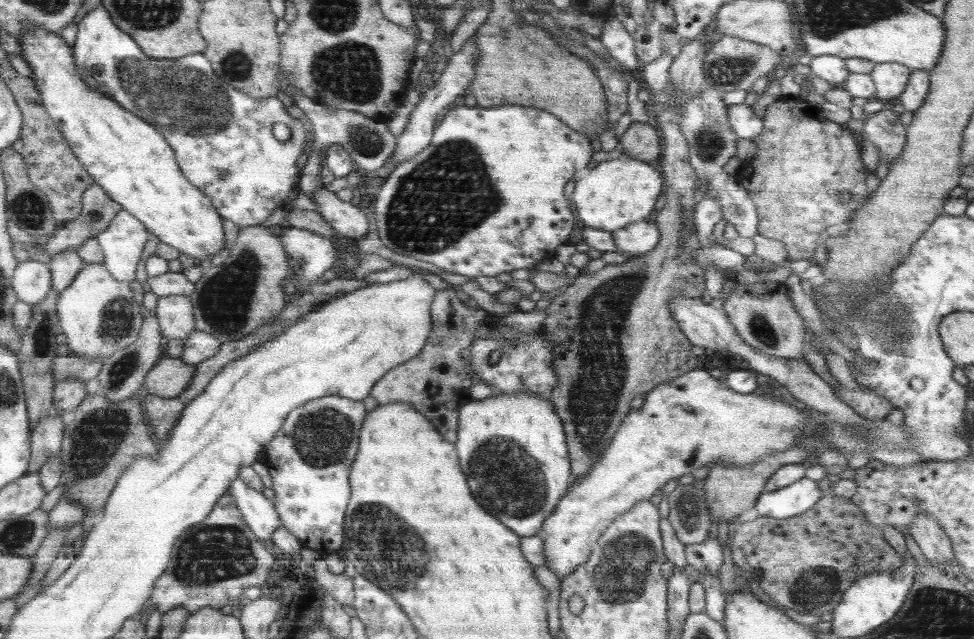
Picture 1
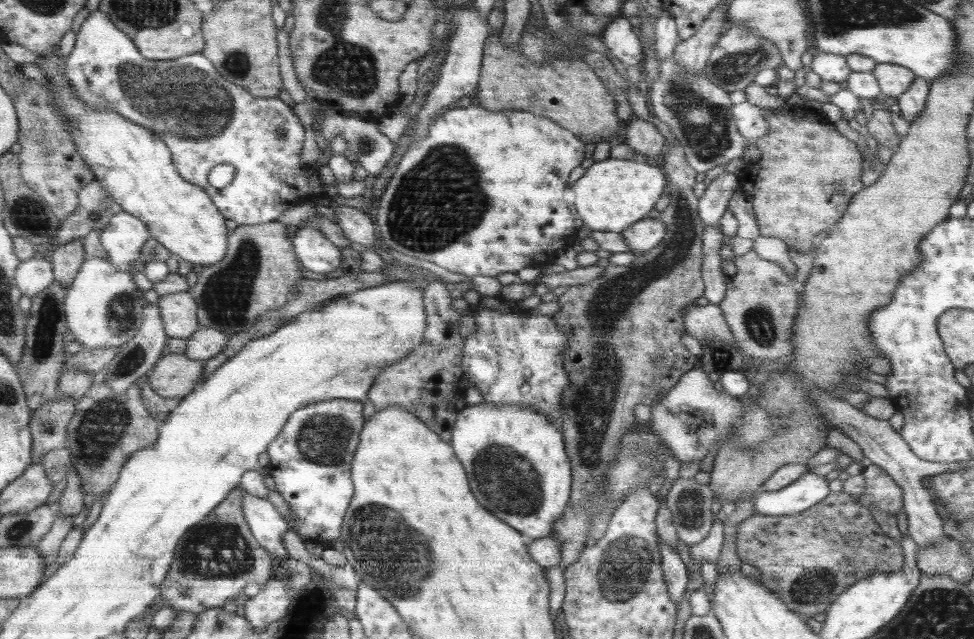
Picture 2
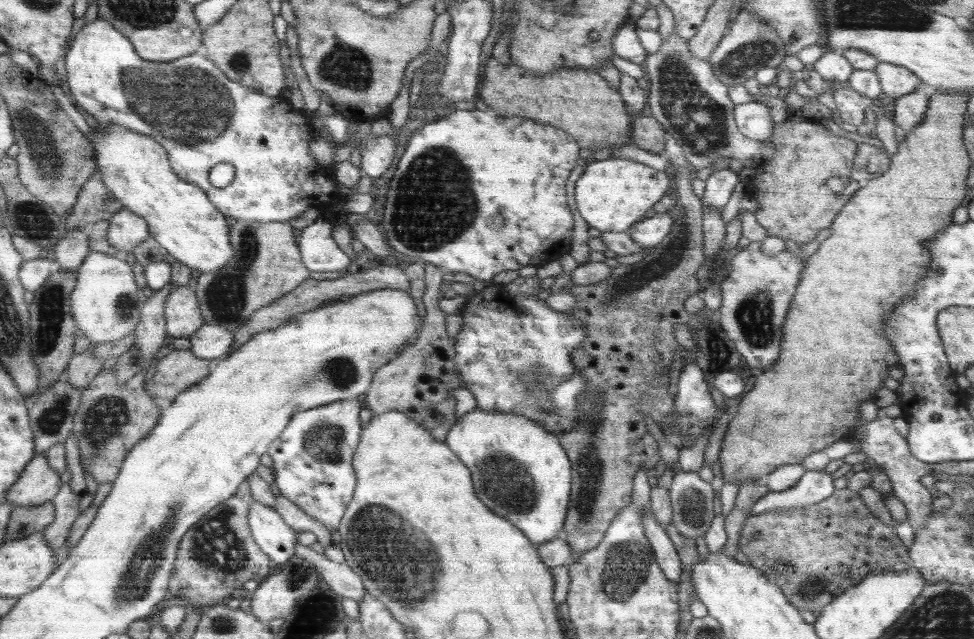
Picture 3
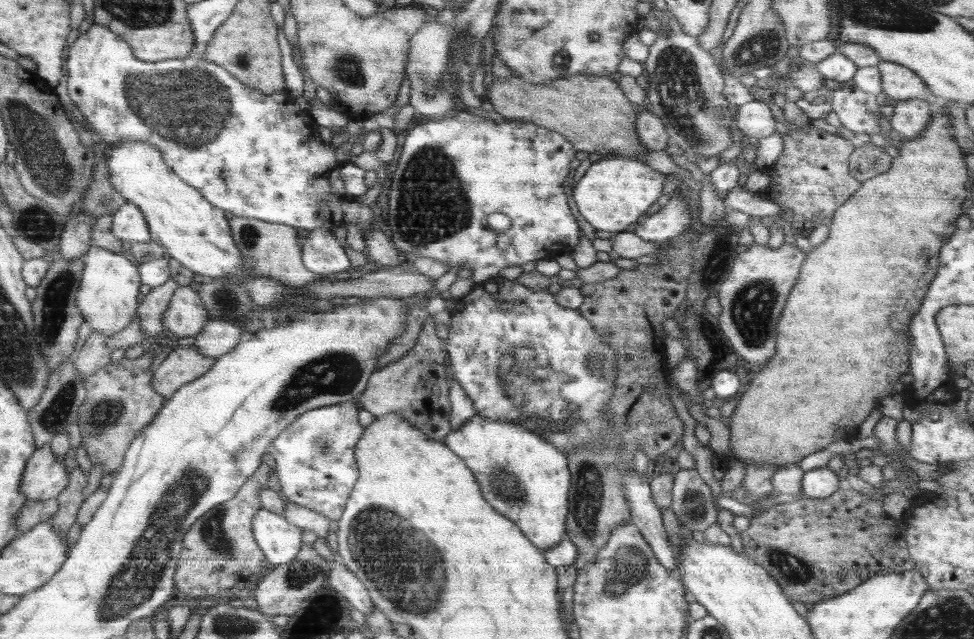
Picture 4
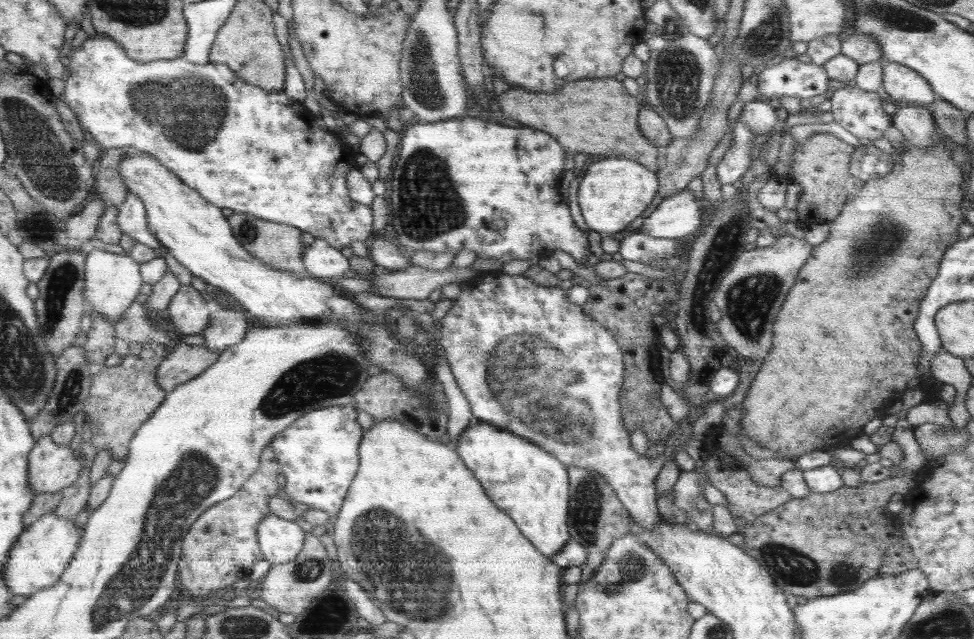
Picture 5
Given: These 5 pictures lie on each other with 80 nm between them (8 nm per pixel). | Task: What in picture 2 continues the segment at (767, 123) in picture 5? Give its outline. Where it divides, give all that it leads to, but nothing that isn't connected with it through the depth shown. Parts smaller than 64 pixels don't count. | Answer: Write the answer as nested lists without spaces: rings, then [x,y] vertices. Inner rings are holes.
[[[749,101],[734,104],[731,113],[738,132],[744,138],[762,140],[768,134],[767,120],[764,120],[762,108]]]

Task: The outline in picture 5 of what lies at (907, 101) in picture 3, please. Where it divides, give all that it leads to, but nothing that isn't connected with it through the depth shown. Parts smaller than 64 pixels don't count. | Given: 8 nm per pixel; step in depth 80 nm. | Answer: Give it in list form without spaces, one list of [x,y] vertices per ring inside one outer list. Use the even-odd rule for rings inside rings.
[[[902,104],[892,116],[891,122],[912,147],[931,147],[932,143],[941,140],[935,120],[926,106]]]

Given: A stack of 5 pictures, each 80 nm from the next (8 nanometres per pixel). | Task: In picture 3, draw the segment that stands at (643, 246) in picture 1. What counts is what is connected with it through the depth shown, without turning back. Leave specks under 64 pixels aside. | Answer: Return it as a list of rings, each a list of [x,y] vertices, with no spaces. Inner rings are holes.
[[[656,213],[654,216],[644,217],[641,221],[634,223],[627,232],[634,242],[640,246],[651,248],[663,242],[671,231],[673,220],[666,213]]]

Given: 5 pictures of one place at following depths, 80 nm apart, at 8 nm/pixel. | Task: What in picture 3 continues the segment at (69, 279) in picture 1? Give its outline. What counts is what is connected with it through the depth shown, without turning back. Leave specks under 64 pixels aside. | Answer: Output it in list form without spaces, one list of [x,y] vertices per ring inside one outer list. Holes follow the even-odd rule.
[[[75,228],[72,232],[66,232],[54,245],[55,261],[57,269],[77,270],[83,264],[83,260],[91,254],[88,231]]]

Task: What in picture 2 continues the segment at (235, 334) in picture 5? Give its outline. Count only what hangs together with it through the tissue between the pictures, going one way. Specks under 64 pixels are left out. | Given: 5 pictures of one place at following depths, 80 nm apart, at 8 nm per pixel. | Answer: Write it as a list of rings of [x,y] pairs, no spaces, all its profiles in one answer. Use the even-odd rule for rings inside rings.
[[[199,328],[186,339],[185,355],[192,360],[208,360],[223,351],[229,335],[216,328]]]

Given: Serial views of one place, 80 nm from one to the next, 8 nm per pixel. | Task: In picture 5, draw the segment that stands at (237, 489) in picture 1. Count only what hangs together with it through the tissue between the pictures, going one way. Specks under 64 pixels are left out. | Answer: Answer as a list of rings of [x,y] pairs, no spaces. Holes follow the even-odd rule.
[[[271,514],[259,524],[259,548],[271,565],[292,563],[306,543],[306,534],[296,520],[286,520]]]

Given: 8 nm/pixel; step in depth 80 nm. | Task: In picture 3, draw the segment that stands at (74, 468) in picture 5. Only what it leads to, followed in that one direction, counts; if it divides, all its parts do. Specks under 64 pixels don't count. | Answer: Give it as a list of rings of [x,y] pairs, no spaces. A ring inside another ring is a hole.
[[[47,451],[36,454],[19,480],[10,488],[9,501],[16,507],[34,508],[54,499],[61,487],[60,474],[51,468]]]

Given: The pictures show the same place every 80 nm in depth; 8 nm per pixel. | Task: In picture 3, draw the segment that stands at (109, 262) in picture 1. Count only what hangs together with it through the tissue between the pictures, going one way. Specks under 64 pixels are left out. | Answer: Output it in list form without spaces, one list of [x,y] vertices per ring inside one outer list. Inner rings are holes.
[[[122,208],[109,220],[107,230],[108,244],[117,250],[116,254],[131,257],[137,244],[149,237],[149,228],[146,220]]]

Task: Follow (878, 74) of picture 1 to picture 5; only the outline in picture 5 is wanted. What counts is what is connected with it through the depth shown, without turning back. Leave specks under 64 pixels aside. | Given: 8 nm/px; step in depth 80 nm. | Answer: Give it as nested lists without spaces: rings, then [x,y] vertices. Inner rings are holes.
[[[884,60],[881,92],[902,104],[928,106],[936,100],[930,84],[916,70]]]

